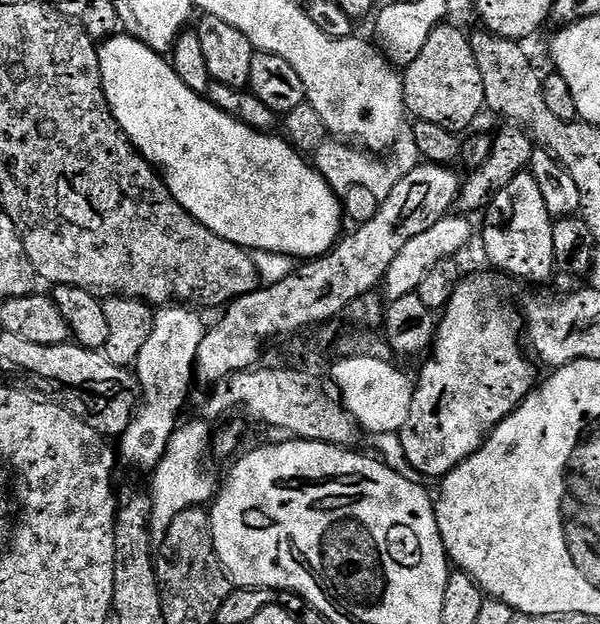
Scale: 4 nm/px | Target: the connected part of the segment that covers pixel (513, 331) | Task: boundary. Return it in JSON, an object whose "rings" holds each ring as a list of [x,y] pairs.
{"rings":[[[482,272],[479,276],[466,276],[458,284],[454,297],[444,309],[446,317],[443,320],[441,317],[436,328],[432,345],[434,357],[423,366],[422,377],[416,380],[408,422],[404,422],[400,435],[408,462],[427,478],[447,476],[453,468],[463,464],[494,427],[516,411],[536,387],[534,368],[526,361],[524,351],[523,317],[519,309],[517,312],[506,304],[507,281],[501,275],[493,275]]]}

